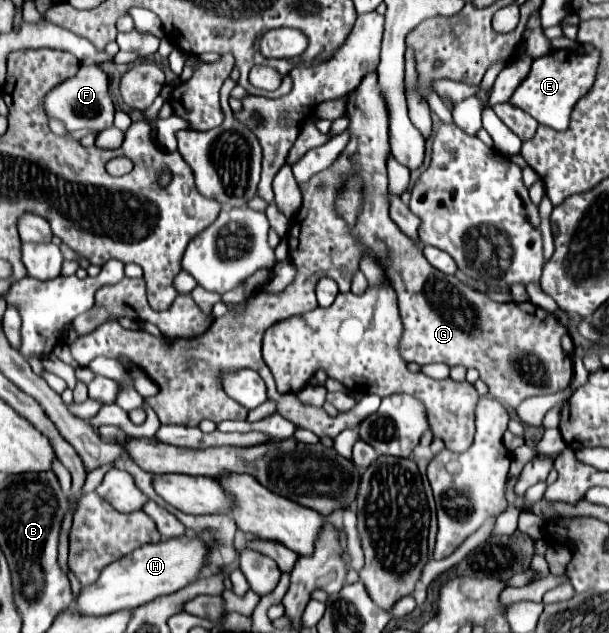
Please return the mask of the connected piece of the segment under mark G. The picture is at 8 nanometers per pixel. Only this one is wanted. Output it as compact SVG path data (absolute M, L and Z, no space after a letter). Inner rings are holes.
M368 73L368 77L358 85L347 104L345 114L350 117L347 128L350 141L346 149L328 169L314 175L300 187L304 203L288 233L290 257L298 267L298 277L286 291L280 295L266 295L258 291L252 299L246 301L242 315L236 315L236 305L230 305L232 311L228 315L214 319L210 329L194 339L158 339L146 331L124 329L116 321L104 323L96 331L78 337L70 345L76 363L80 367L88 367L96 357L130 357L160 387L158 395L148 397L148 403L156 411L160 423L186 427L198 427L202 419L210 419L214 423L246 419L248 410L240 404L230 404L231 399L224 393L222 373L232 373L246 367L256 369L268 385L268 397L278 403L278 413L284 419L292 421L296 427L310 429L318 437L336 437L346 427L356 429L358 421L374 413L382 399L374 394L362 395L354 409L338 413L338 417L328 417L324 409L302 405L296 395L280 395L276 391L272 373L260 355L262 335L270 325L286 317L316 309L318 303L314 289L322 277L334 279L340 291L350 291L352 273L358 269L362 251L368 249L372 257L382 259L384 263L388 257L388 275L398 293L400 315L404 323L400 353L408 363L474 367L480 371L480 379L488 385L490 395L498 399L508 411L516 411L516 407L526 397L554 394L564 389L570 383L574 371L574 343L568 329L556 319L554 313L540 309L530 301L496 303L484 293L458 281L456 275L440 273L390 219L386 197L386 155L390 153L388 115L378 91L376 73ZM350 171L360 171L366 181L364 209L352 233L334 213L334 197L340 187L340 175Z

